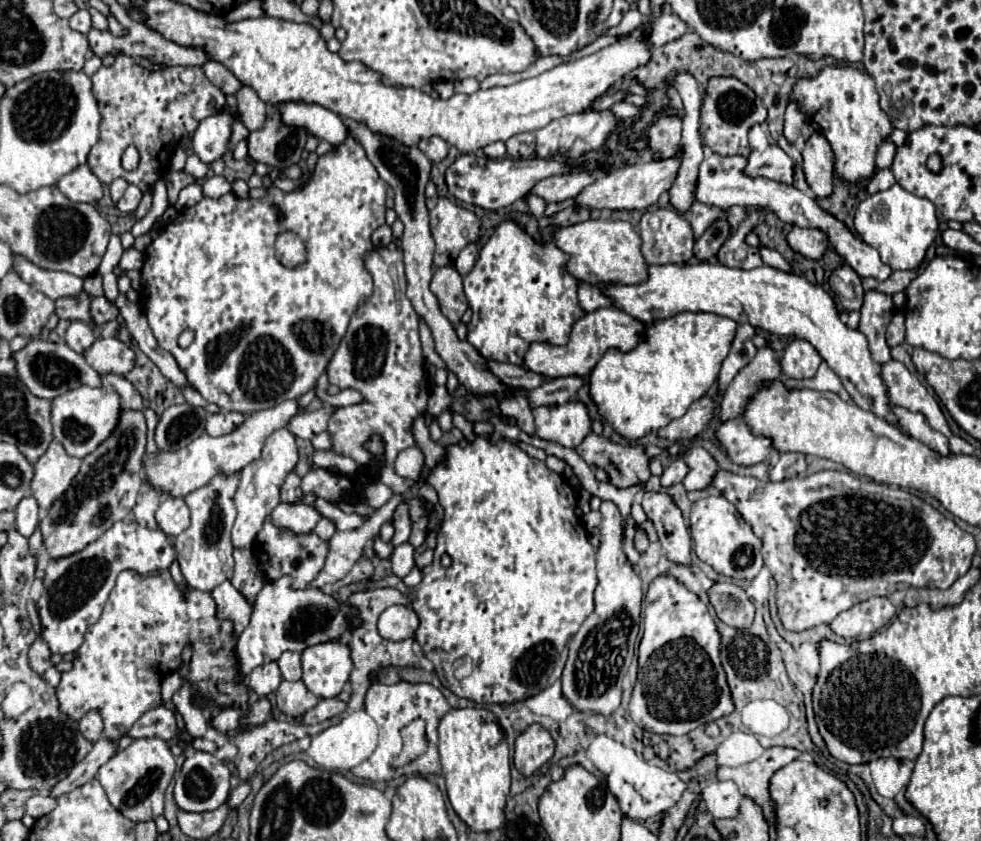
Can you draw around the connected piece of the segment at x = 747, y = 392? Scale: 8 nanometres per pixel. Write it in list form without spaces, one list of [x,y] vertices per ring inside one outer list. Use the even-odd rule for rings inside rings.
[[[759,348],[757,356],[733,378],[723,394],[719,420],[727,422],[741,416],[747,400],[757,392],[759,384],[765,380],[775,380],[781,376],[781,366],[777,364],[777,354],[771,348]]]

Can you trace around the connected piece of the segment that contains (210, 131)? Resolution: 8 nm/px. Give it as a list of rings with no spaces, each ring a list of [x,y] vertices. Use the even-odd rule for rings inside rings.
[[[219,112],[215,116],[205,118],[191,136],[193,152],[205,162],[211,164],[227,152],[227,142],[231,136],[231,124],[237,116],[227,112]]]

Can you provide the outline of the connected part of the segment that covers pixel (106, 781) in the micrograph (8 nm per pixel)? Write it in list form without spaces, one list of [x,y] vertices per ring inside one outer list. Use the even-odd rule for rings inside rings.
[[[137,738],[131,746],[117,752],[107,764],[99,768],[97,780],[107,792],[107,798],[115,810],[133,822],[155,820],[163,814],[163,794],[175,774],[175,758],[169,744],[161,738]]]

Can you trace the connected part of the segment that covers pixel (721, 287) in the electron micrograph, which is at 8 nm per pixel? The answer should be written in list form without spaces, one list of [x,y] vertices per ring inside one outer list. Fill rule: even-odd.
[[[695,262],[693,266],[665,264],[649,266],[647,282],[635,286],[611,284],[605,288],[605,294],[615,300],[617,308],[645,324],[671,318],[679,312],[713,312],[731,318],[737,326],[751,324],[777,336],[805,338],[837,372],[851,400],[859,408],[871,410],[897,426],[897,420],[893,420],[893,414],[889,412],[891,400],[879,378],[879,364],[869,354],[867,338],[859,330],[849,330],[839,320],[833,298],[821,286],[809,284],[799,274],[785,274],[771,266],[741,270],[719,262]]]

